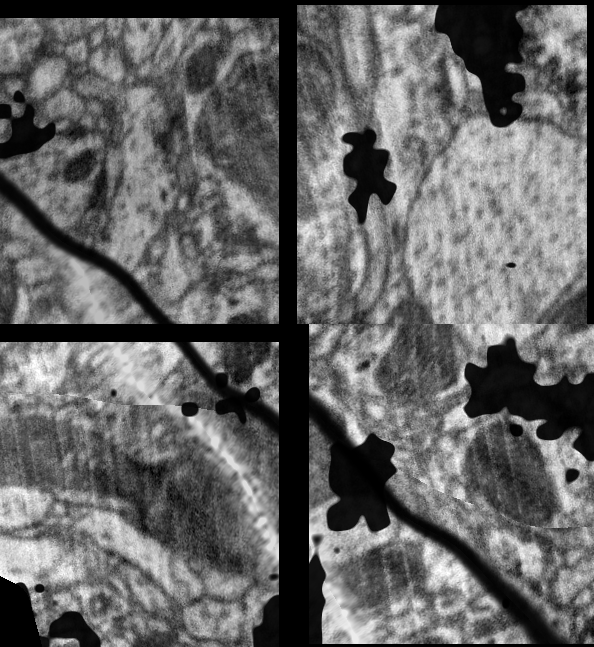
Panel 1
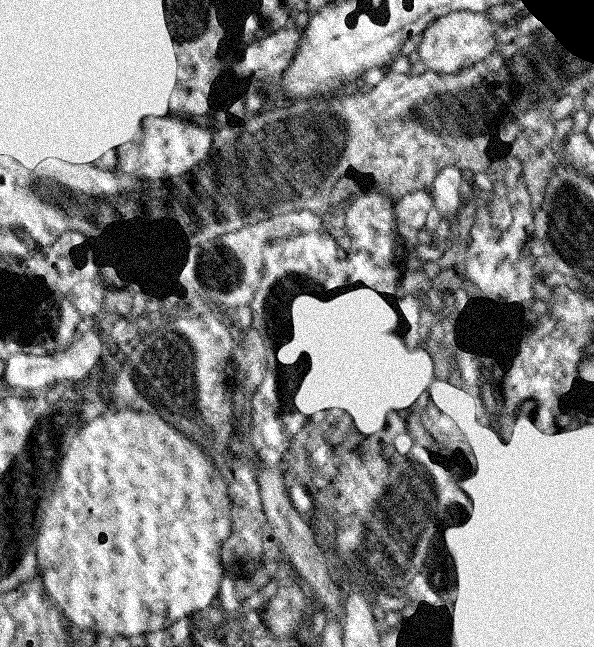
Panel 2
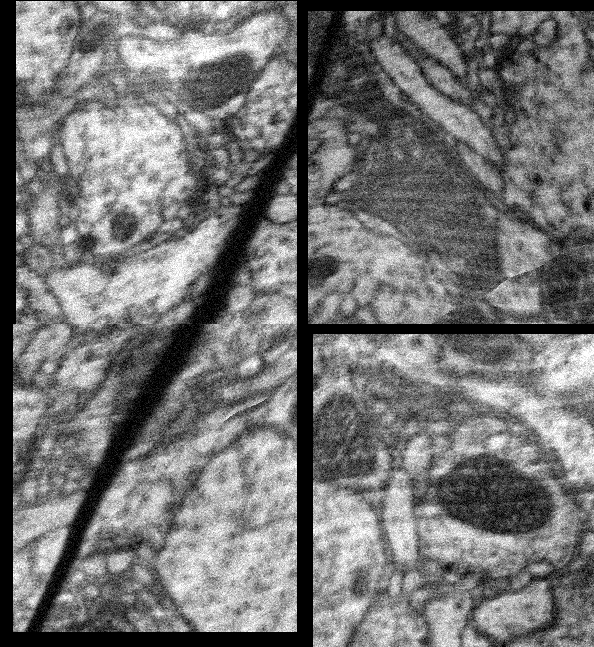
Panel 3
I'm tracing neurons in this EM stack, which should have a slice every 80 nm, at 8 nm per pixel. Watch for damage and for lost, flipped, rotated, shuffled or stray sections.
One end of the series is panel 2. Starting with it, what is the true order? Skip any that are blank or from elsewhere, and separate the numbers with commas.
2, 1, 3

